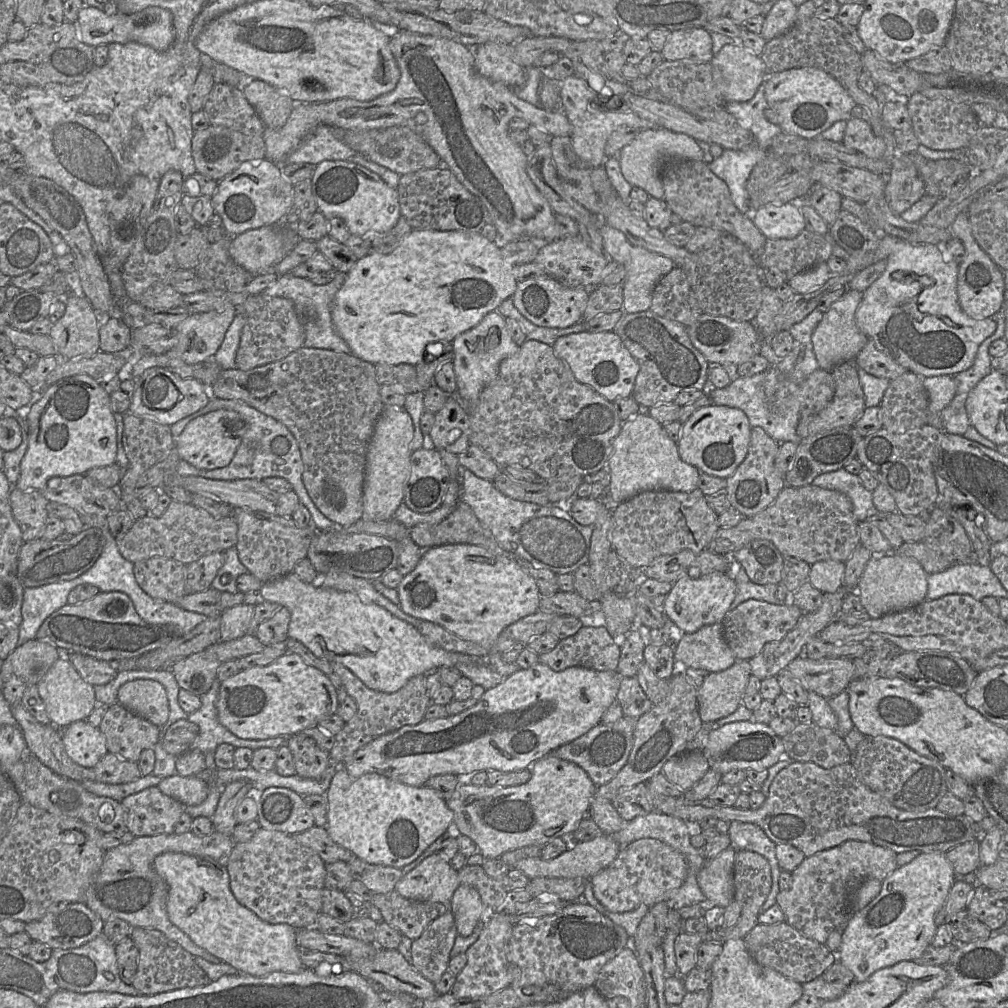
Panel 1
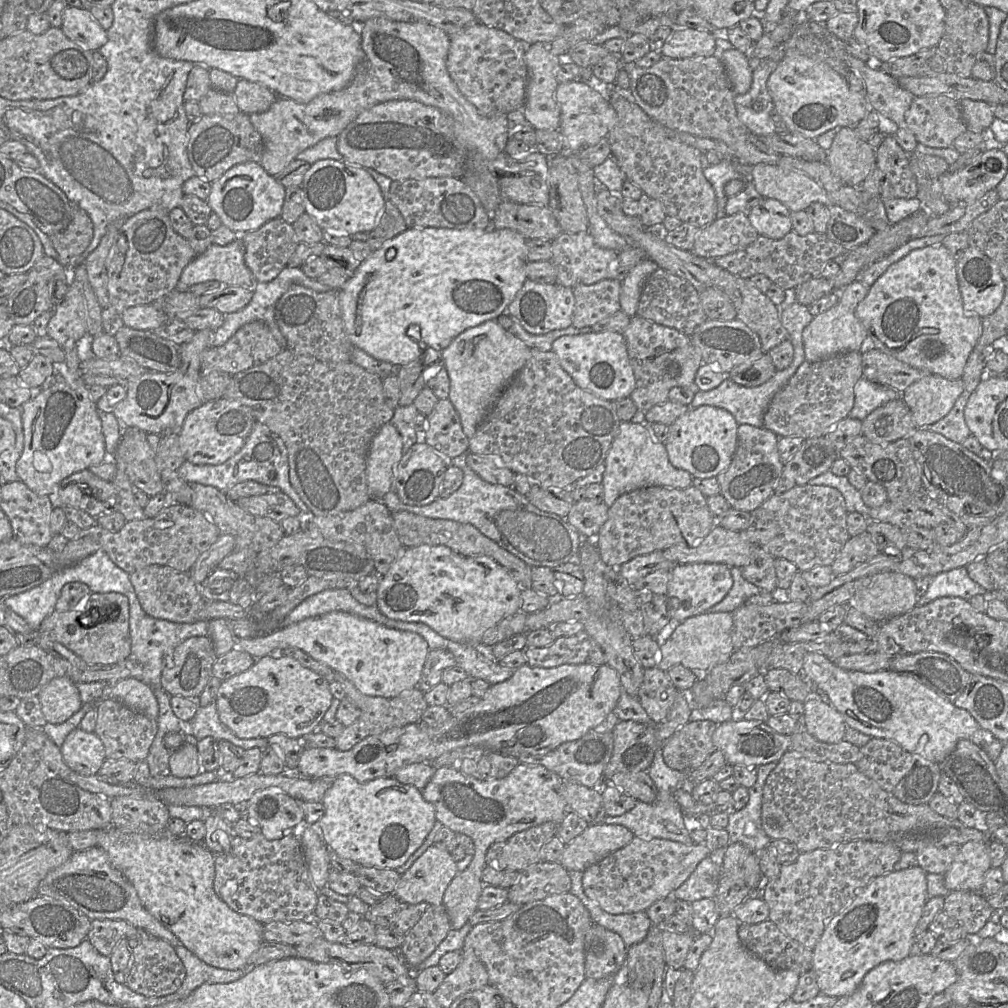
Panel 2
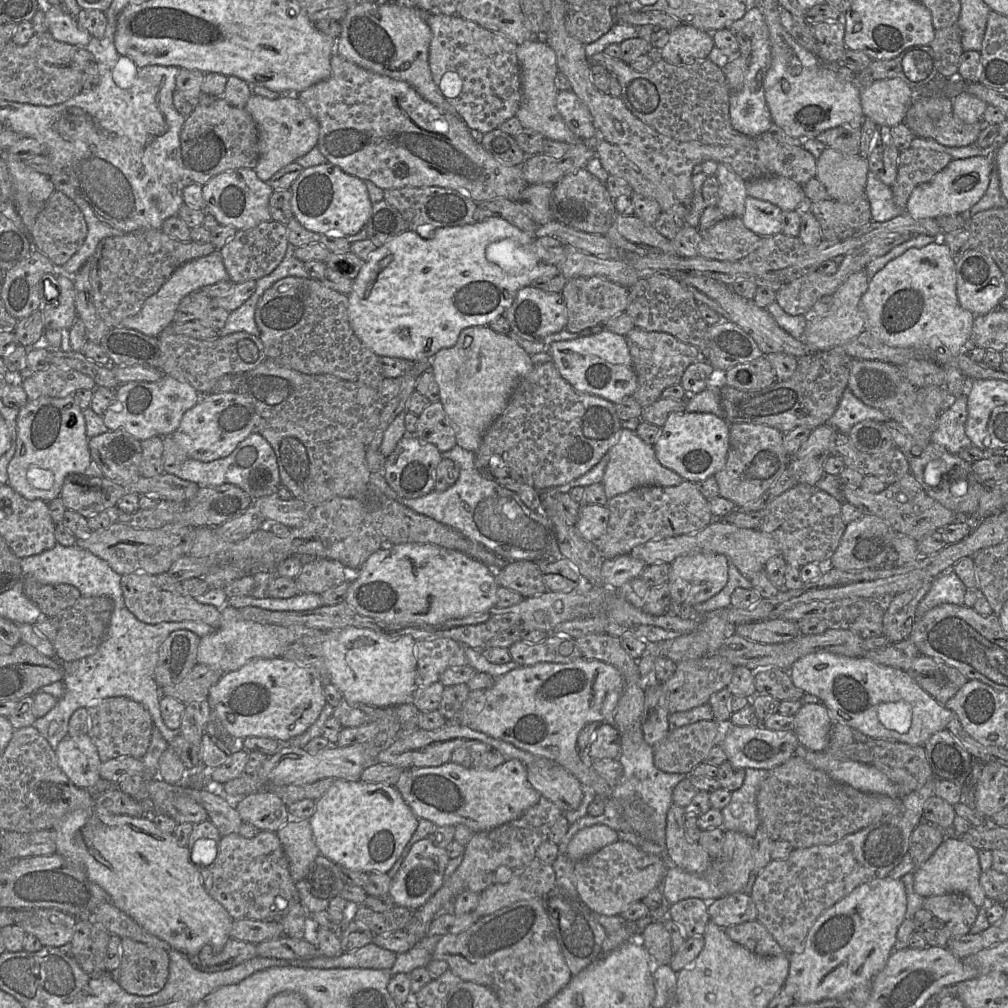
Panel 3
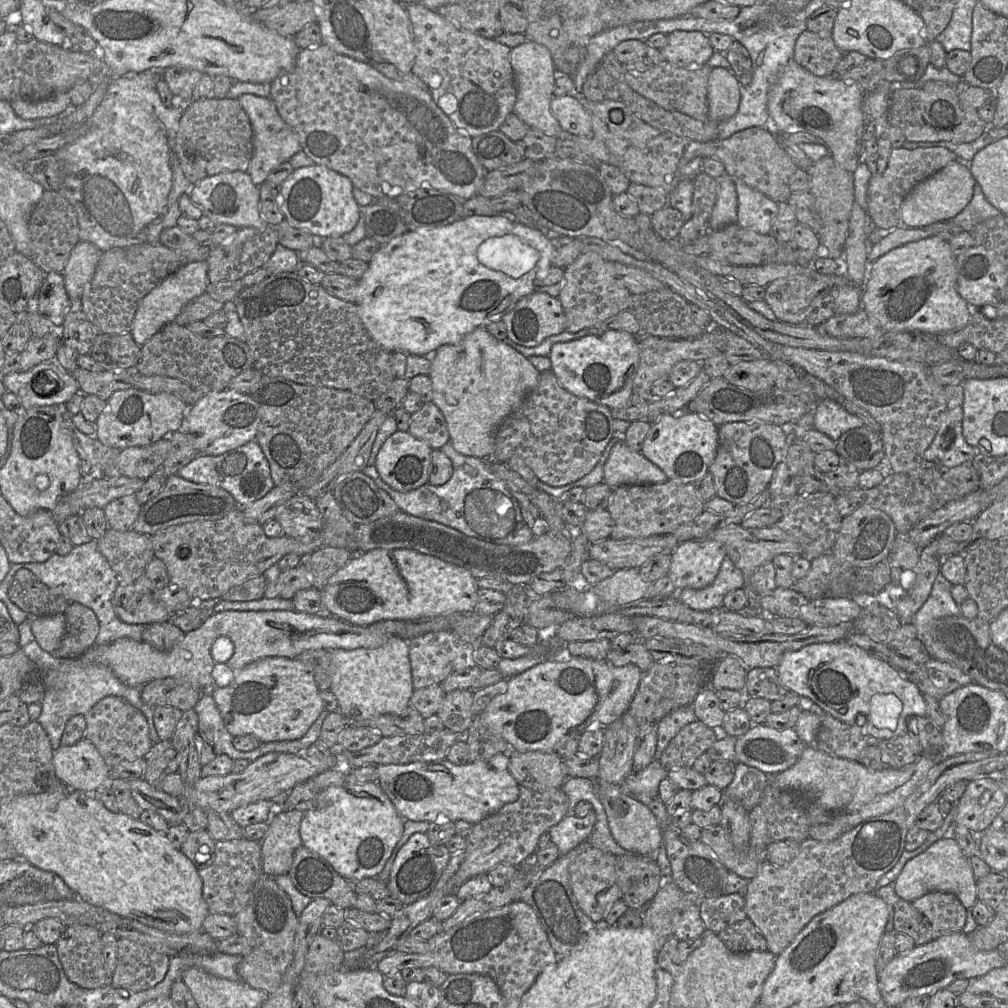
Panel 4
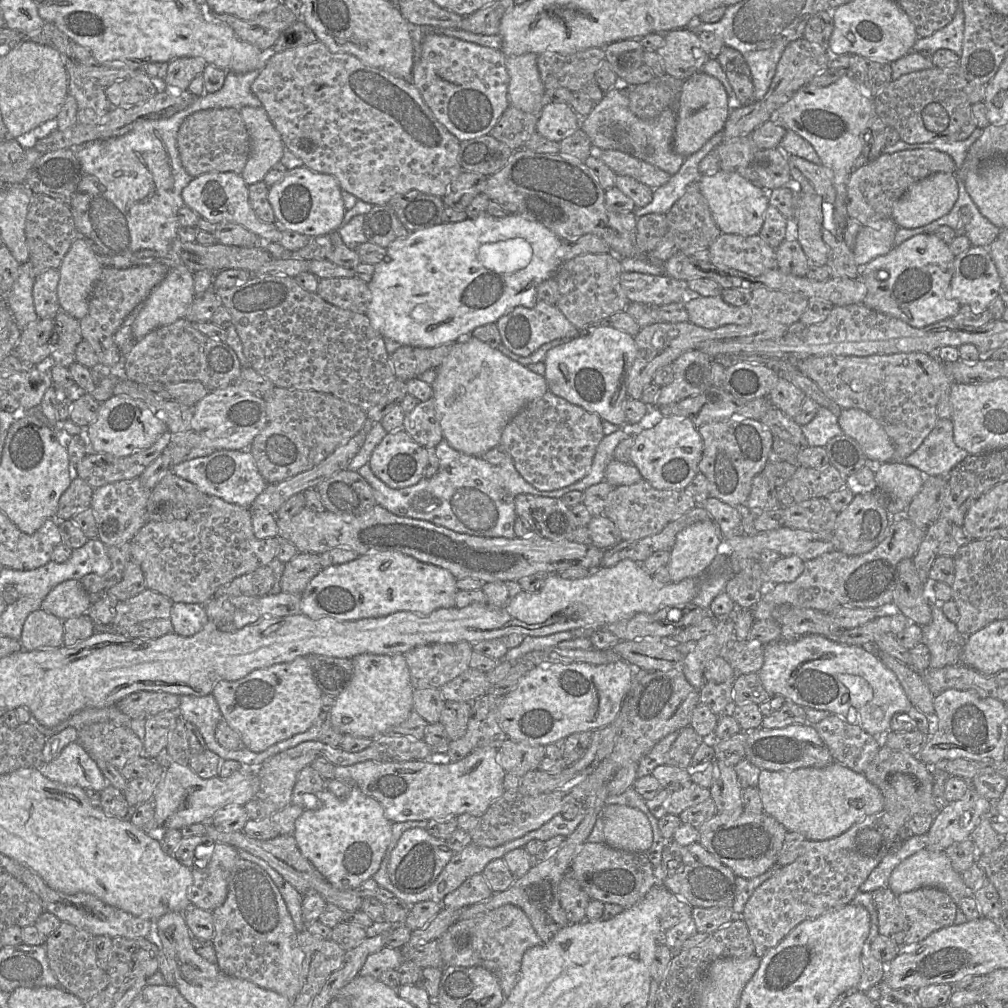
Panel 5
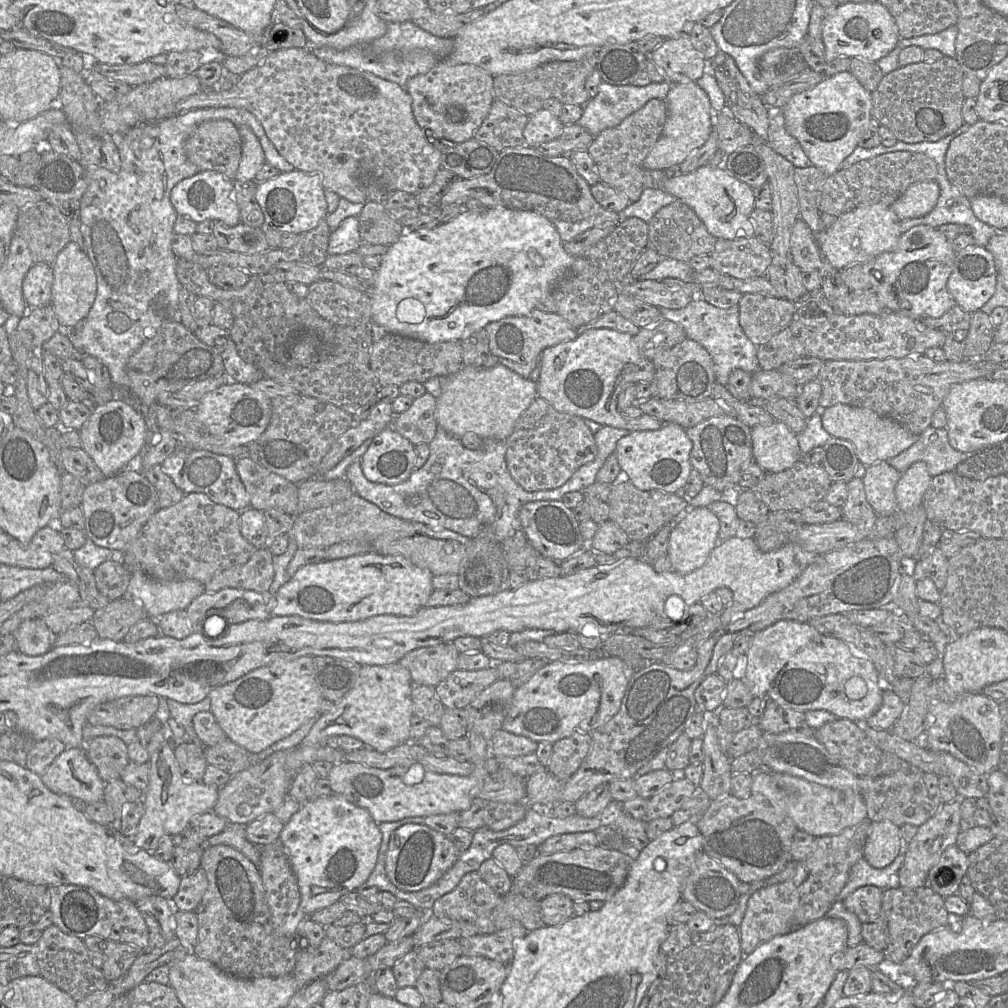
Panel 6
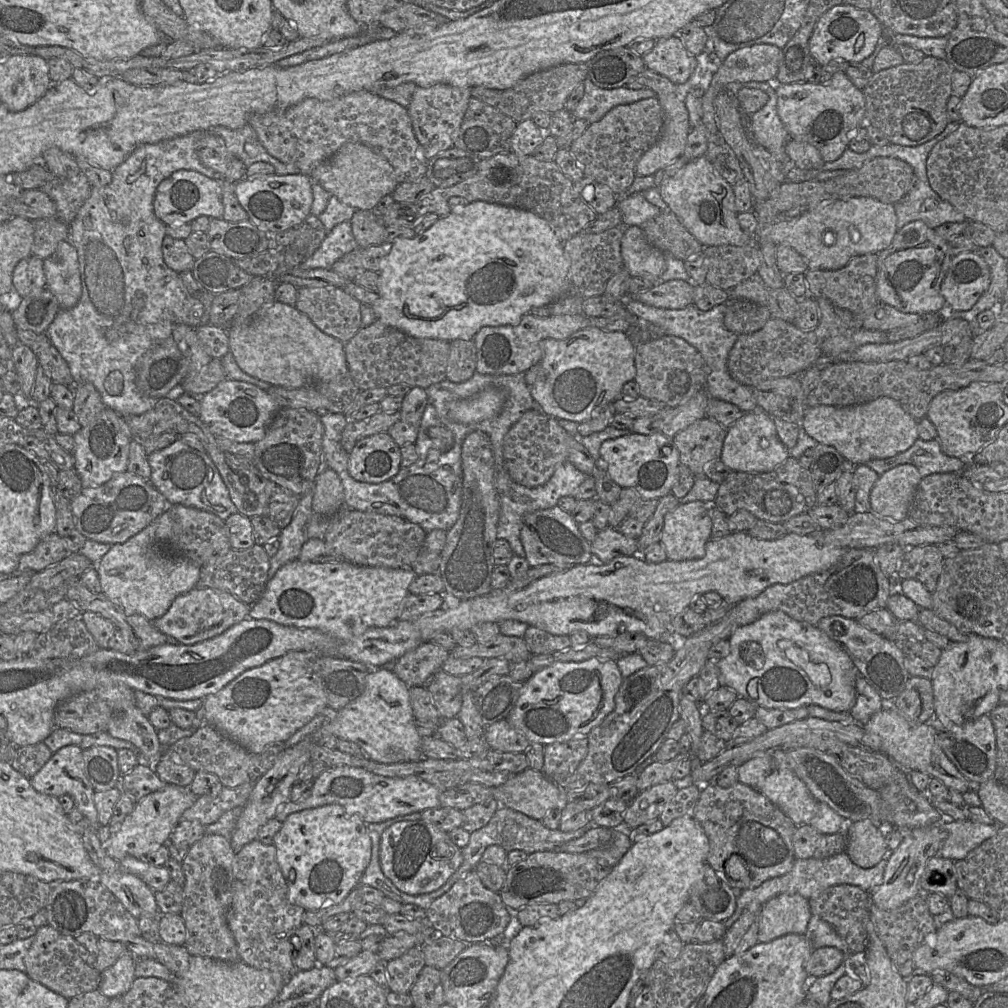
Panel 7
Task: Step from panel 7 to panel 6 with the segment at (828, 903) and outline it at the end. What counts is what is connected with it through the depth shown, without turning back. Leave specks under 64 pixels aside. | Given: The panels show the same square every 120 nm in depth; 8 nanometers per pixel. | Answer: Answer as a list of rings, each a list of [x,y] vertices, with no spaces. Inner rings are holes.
[[[867,885],[850,893],[842,902],[861,923],[862,942],[877,951],[885,951],[889,942],[888,924],[882,910],[883,890]]]

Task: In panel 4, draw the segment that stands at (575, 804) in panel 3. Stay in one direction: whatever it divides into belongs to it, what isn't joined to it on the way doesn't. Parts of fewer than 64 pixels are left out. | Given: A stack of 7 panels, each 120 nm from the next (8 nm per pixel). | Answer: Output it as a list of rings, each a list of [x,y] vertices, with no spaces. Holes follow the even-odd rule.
[[[517,752],[509,755],[509,771],[519,786],[545,791],[560,789],[568,775],[555,752]]]

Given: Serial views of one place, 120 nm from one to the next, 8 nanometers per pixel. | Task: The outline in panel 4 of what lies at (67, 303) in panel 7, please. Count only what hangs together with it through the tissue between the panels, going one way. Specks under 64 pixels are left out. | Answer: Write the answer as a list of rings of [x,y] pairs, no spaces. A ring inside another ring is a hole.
[[[79,241],[62,272],[65,289],[70,299],[81,299],[85,286],[91,281],[102,255],[94,244]]]

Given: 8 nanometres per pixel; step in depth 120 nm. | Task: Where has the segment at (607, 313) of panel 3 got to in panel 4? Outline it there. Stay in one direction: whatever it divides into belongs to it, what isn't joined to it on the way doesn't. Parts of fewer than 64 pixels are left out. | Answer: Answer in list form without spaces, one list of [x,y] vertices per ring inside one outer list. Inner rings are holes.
[[[584,252],[564,269],[564,282],[558,299],[566,316],[567,332],[576,333],[583,329],[589,329],[628,309],[631,293],[614,276],[612,263],[615,262],[606,261],[595,252]]]

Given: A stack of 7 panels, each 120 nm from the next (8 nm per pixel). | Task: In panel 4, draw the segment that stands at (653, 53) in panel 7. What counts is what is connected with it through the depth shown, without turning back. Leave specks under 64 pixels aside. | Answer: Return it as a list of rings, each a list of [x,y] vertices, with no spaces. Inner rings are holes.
[[[684,30],[669,33],[665,44],[660,49],[663,59],[679,68],[706,65],[714,51],[707,34]]]

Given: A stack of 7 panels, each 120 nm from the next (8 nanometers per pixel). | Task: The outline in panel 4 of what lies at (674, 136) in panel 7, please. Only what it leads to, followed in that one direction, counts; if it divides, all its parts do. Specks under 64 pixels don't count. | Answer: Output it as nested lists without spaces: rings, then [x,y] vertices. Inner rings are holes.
[[[712,68],[707,85],[708,117],[720,122],[732,117],[740,102],[740,84],[729,68]]]

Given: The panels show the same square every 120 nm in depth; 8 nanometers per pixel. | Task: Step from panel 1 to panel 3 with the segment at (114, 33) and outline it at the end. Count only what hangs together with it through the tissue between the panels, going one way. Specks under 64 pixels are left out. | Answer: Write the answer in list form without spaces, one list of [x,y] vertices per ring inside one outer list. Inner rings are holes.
[[[51,6],[45,12],[47,31],[59,42],[85,47],[91,41],[90,33],[81,28],[76,17]]]

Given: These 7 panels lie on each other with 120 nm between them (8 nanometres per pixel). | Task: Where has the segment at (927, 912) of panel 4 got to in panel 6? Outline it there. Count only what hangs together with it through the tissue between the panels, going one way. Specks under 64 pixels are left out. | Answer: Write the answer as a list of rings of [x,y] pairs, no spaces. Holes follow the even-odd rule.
[[[896,886],[883,889],[882,910],[887,919],[889,933],[885,956],[895,964],[902,964],[924,935],[948,924],[949,913],[944,906],[944,897],[926,886],[919,888]]]

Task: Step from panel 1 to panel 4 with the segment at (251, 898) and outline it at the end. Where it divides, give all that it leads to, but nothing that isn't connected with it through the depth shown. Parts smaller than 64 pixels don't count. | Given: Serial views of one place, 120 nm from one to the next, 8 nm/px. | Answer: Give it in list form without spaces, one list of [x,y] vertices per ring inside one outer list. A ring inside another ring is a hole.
[[[246,838],[215,841],[213,853],[213,863],[199,870],[203,883],[203,898],[211,914],[233,916],[249,903],[254,884],[266,875],[263,870],[261,841]]]

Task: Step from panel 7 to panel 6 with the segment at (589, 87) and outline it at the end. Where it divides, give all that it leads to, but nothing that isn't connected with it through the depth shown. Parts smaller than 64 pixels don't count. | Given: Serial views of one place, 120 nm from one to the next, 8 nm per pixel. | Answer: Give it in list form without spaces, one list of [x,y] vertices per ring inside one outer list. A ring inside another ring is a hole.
[[[602,81],[598,86],[597,94],[583,106],[583,114],[577,124],[595,137],[603,130],[620,124],[626,117],[642,108],[649,100],[660,99],[665,101],[671,87],[672,83],[669,81],[651,82],[646,86],[612,85]]]

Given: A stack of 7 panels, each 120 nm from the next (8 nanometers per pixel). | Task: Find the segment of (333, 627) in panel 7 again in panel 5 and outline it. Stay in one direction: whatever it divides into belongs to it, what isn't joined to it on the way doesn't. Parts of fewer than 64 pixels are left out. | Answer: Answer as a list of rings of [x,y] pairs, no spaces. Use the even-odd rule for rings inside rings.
[[[383,551],[360,555],[353,561],[323,568],[308,583],[301,596],[301,614],[312,619],[331,617],[336,620],[354,621],[364,618],[387,616],[399,611],[428,615],[441,608],[455,607],[458,591],[457,579],[439,566],[423,563],[401,552]]]

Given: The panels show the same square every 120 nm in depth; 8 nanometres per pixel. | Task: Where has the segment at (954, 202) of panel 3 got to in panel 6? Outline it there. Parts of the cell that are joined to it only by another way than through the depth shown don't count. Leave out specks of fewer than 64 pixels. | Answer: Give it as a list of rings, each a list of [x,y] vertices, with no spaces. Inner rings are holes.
[[[935,180],[912,184],[890,206],[900,220],[922,217],[933,210],[940,195]]]

